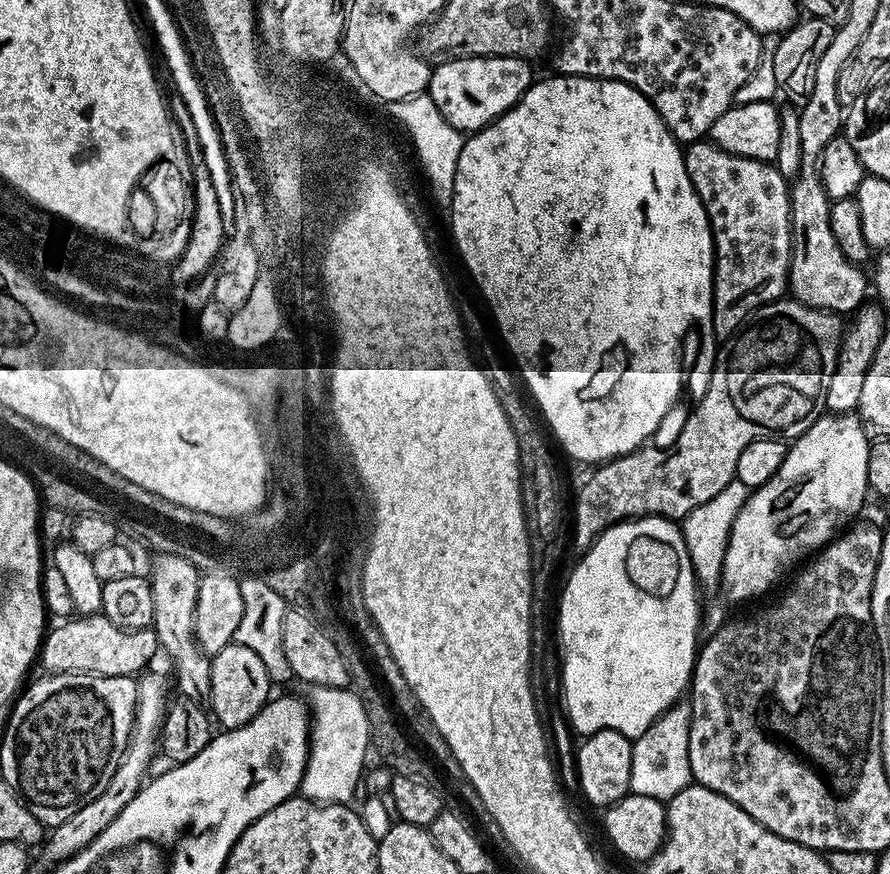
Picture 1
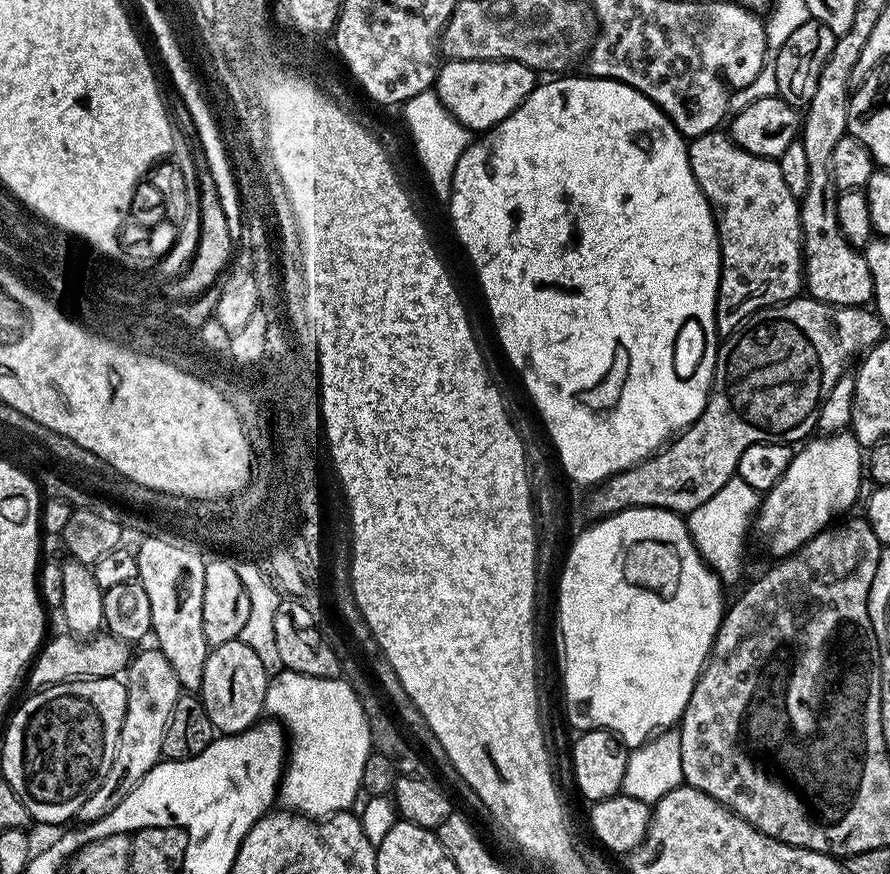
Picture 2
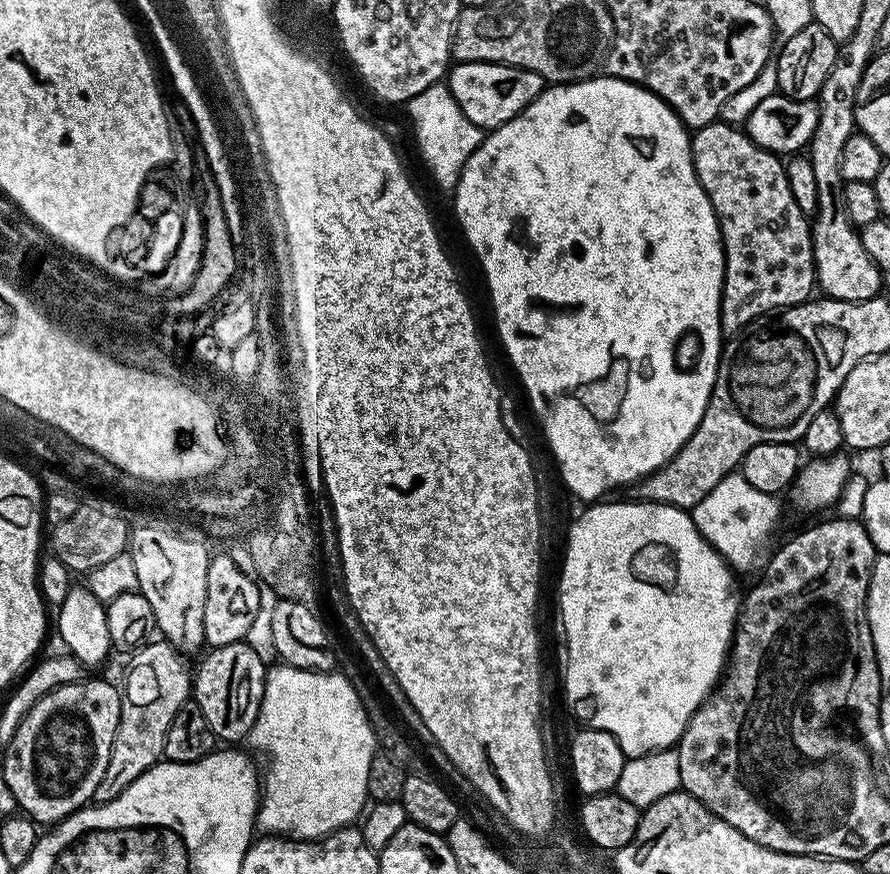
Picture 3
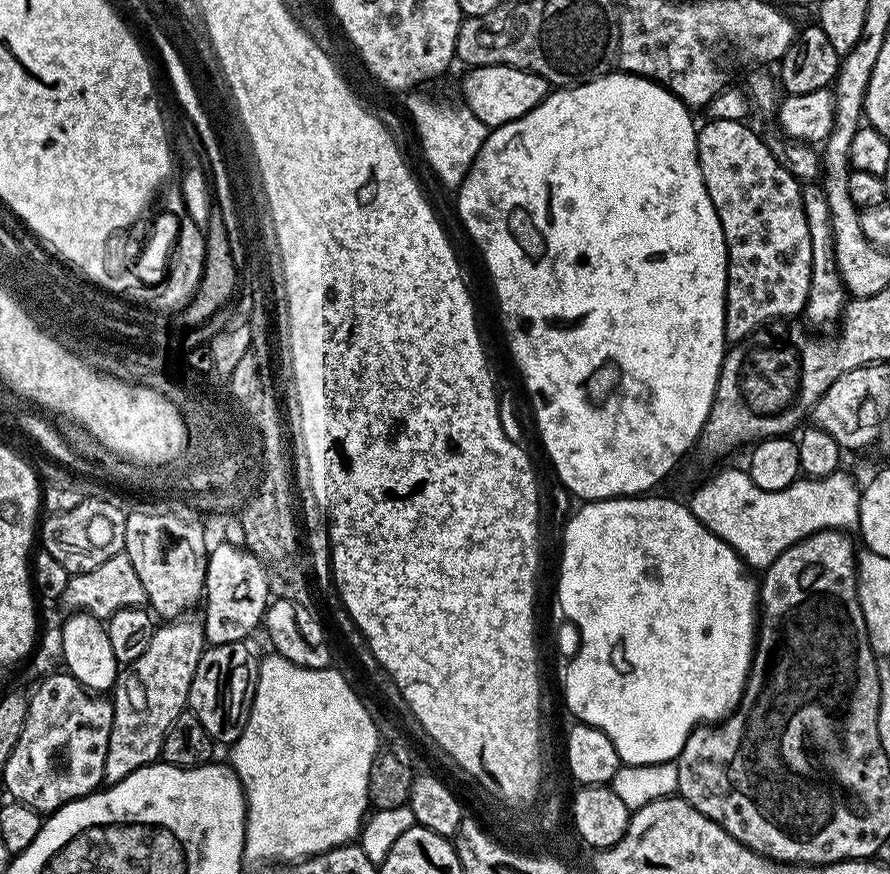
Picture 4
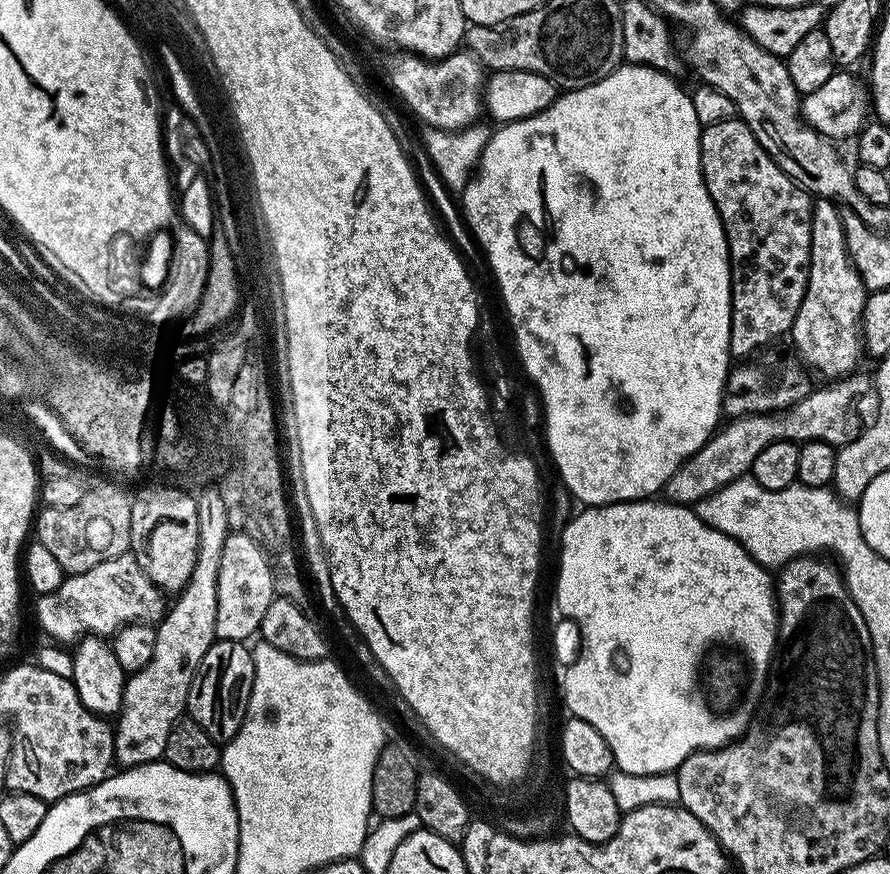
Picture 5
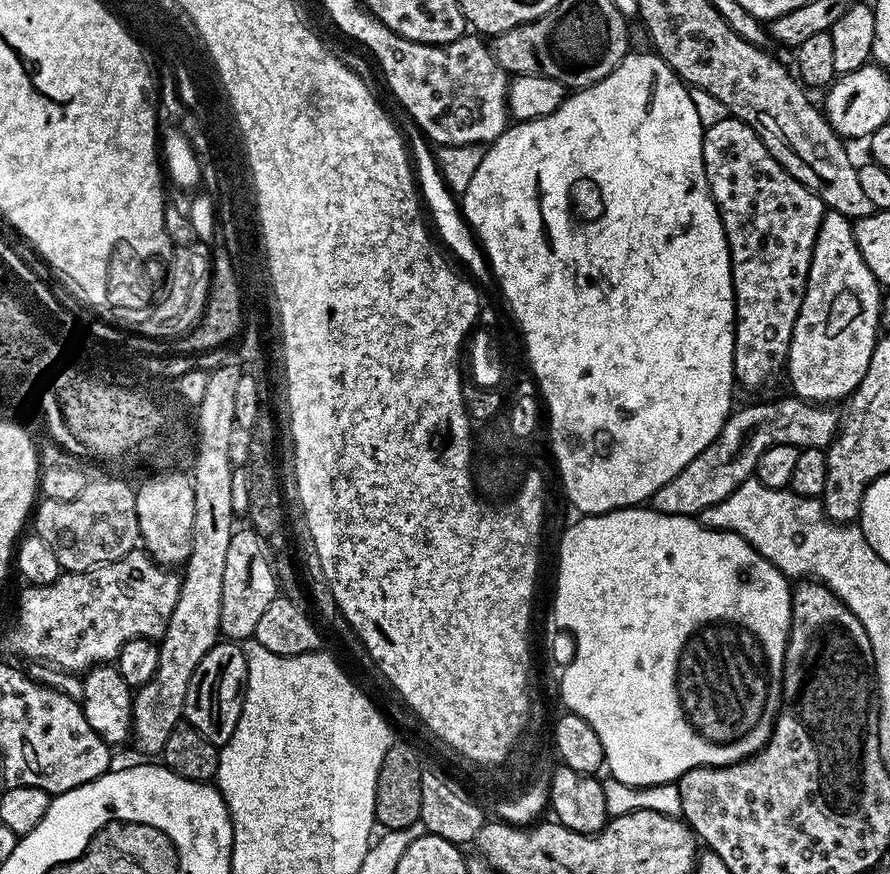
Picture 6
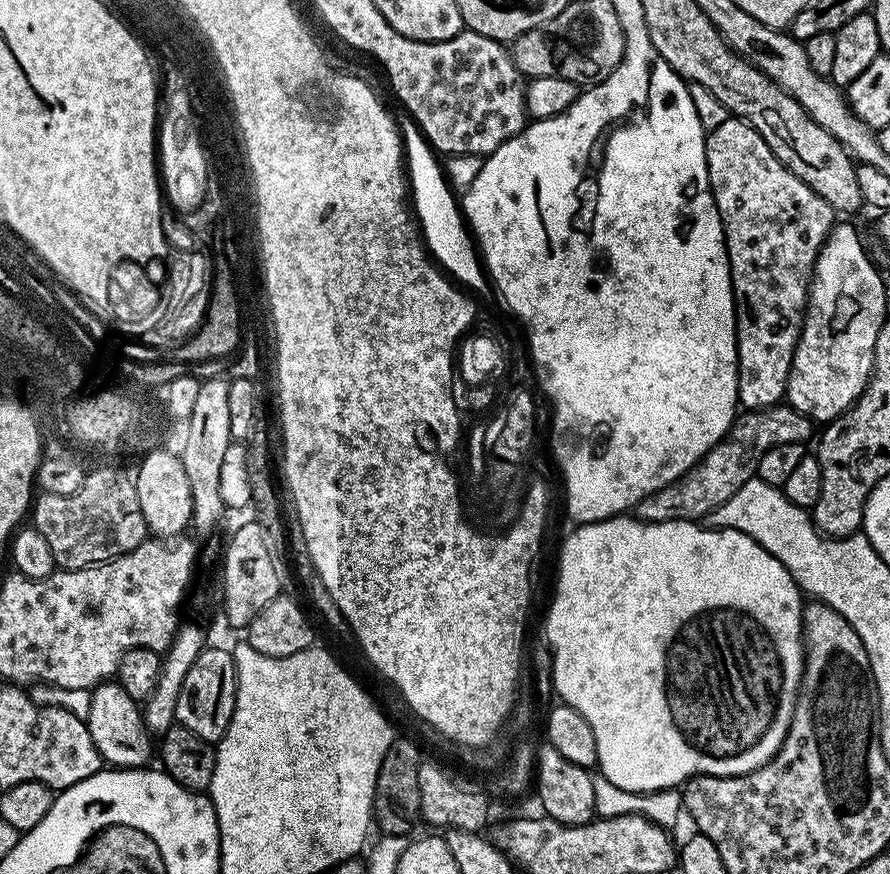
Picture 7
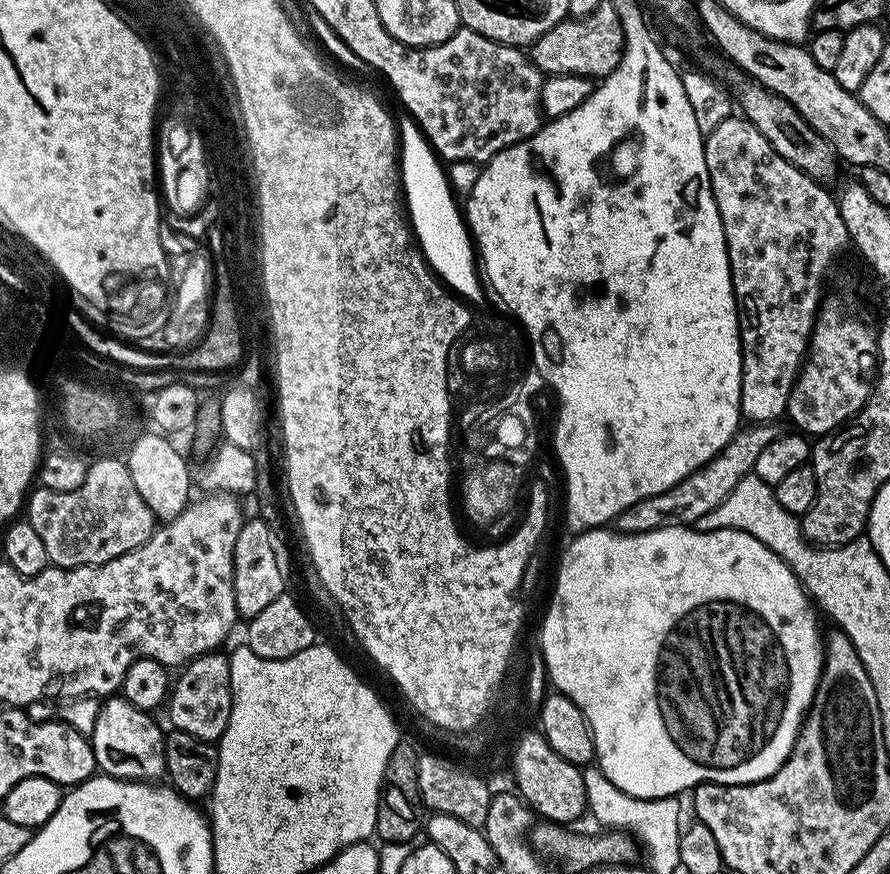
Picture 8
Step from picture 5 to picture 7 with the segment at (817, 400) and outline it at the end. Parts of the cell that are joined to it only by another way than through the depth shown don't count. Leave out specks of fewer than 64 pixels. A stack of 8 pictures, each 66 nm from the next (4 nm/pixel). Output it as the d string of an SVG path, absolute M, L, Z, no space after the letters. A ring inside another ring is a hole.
M786 402L769 408L741 411L732 421L726 435L699 462L690 466L690 470L683 472L674 482L662 486L662 490L654 490L654 494L636 503L635 519L647 520L653 524L675 520L703 521L708 513L722 506L734 494L738 494L744 483L756 476L758 462L762 454L770 450L770 446L807 445L812 436L812 428L813 421Z

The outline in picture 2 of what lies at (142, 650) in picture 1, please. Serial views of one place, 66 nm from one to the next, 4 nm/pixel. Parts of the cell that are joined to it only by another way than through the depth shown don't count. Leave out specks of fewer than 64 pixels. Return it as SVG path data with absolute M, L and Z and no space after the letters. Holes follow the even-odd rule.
M97 634L91 638L63 635L54 637L52 641L49 639L37 651L27 673L29 689L39 690L62 682L91 680L98 676L119 677L127 669L134 655L133 649L128 649L131 648L129 641L120 640L111 634Z

